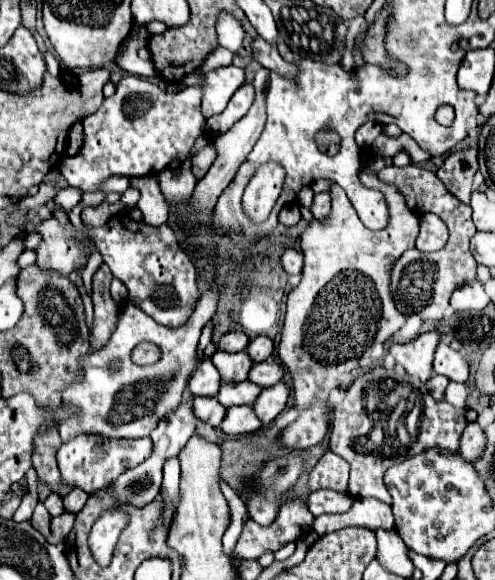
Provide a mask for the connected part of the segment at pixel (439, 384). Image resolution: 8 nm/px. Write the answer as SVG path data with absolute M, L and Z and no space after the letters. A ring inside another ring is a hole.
M433 376L429 382L427 382L427 390L429 394L435 398L435 400L443 400L443 394L445 394L445 388L447 388L449 380L445 376Z

